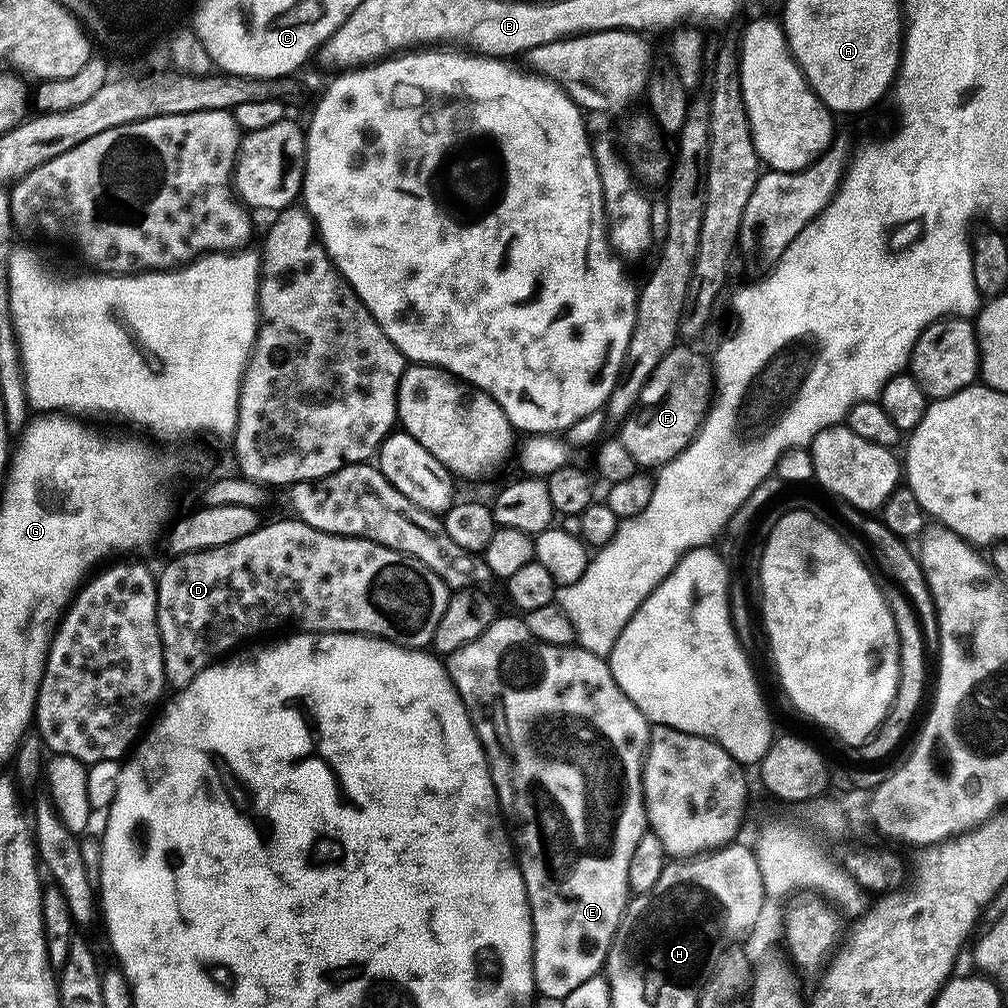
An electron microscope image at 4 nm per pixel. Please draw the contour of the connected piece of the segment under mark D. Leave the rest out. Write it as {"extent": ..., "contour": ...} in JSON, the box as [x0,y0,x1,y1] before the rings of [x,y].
{"extent":[156,518,450,690],"contour":[[[289,518],[289,520],[276,520],[273,524],[265,523],[263,526],[258,527],[254,530],[254,534],[246,534],[246,538],[238,538],[234,542],[230,542],[226,546],[214,546],[213,548],[207,548],[201,552],[186,552],[180,555],[177,555],[176,560],[172,560],[168,565],[165,566],[161,572],[158,572],[158,579],[156,582],[156,625],[160,631],[160,641],[162,642],[162,658],[164,659],[164,679],[169,685],[173,684],[173,689],[179,690],[186,687],[190,682],[194,682],[194,678],[203,670],[203,668],[208,667],[209,664],[217,663],[221,658],[227,657],[228,652],[231,648],[236,648],[239,646],[243,640],[248,640],[251,636],[256,636],[259,632],[272,632],[275,628],[284,628],[289,624],[289,629],[299,630],[302,632],[359,632],[361,636],[376,636],[379,640],[391,640],[394,644],[400,644],[404,648],[414,648],[417,650],[424,650],[429,647],[434,638],[434,634],[438,630],[438,622],[442,622],[442,614],[446,610],[448,605],[448,598],[450,595],[450,590],[442,582],[442,578],[438,578],[438,574],[434,574],[427,568],[424,563],[420,560],[416,560],[413,556],[407,556],[402,554],[398,550],[390,550],[386,546],[381,544],[376,544],[372,540],[357,540],[355,536],[331,536],[328,532],[323,532],[322,530],[314,530],[310,526],[306,526],[302,521]]]}

